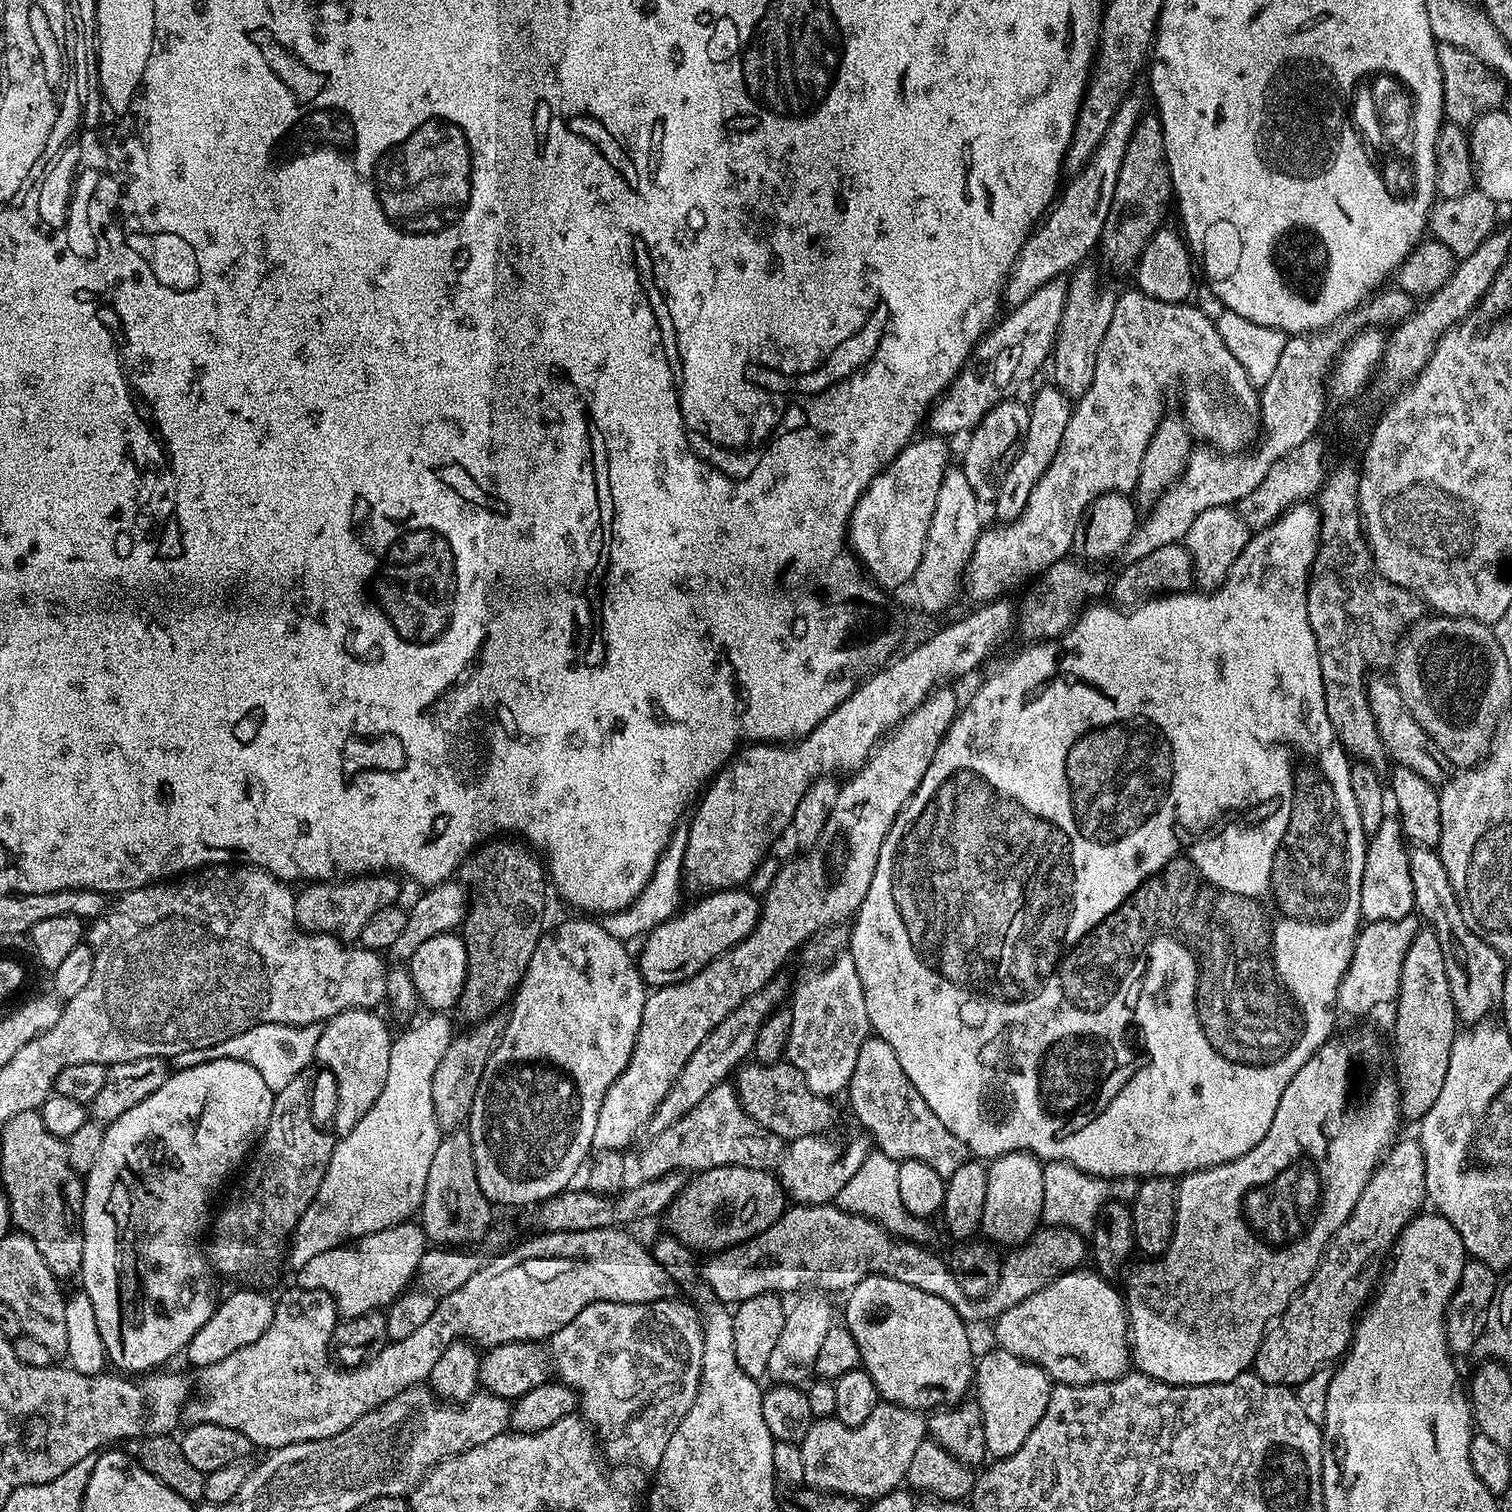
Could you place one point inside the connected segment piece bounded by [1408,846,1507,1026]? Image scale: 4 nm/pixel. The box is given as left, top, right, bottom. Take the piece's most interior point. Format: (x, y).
(1475, 971)

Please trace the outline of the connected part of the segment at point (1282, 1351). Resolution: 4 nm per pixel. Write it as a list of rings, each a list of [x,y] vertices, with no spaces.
[[[1415,1139],[1402,1140],[1393,1143],[1372,1171],[1362,1198],[1358,1198],[1350,1218],[1333,1234],[1308,1284],[1296,1293],[1288,1308],[1264,1333],[1264,1341],[1256,1352],[1254,1371],[1266,1382],[1297,1386],[1310,1379],[1316,1368],[1331,1360],[1339,1361],[1347,1352],[1352,1343],[1352,1330],[1385,1271],[1397,1238],[1426,1204],[1422,1150]]]

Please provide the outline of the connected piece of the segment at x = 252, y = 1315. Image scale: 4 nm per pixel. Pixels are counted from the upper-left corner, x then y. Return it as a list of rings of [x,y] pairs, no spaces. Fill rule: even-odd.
[[[232,1292],[216,1305],[214,1314],[210,1314],[210,1322],[190,1338],[186,1349],[186,1357],[196,1370],[214,1366],[214,1362],[222,1362],[222,1358],[234,1354],[242,1346],[250,1346],[250,1342],[260,1338],[266,1332],[266,1326],[276,1313],[273,1297],[263,1296],[260,1292]]]

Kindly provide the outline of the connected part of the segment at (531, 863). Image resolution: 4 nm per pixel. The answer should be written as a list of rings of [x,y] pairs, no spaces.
[[[493,838],[481,844],[469,852],[458,872],[472,876],[462,925],[468,969],[458,1012],[468,1022],[479,1022],[488,1019],[504,999],[505,1003],[513,995],[545,931],[546,872],[541,861],[516,838]]]

